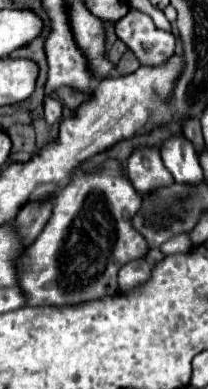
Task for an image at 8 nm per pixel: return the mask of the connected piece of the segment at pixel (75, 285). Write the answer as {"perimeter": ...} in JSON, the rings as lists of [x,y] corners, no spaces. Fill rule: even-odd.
{"perimeter":[[[139,147],[129,157],[127,175],[129,179],[123,175],[121,163],[107,161],[101,173],[91,175],[77,171],[71,181],[61,187],[45,229],[27,249],[21,259],[21,271],[17,273],[21,291],[29,295],[27,307],[77,305],[119,293],[117,271],[129,261],[143,259],[147,251],[145,237],[133,231],[133,215],[141,209],[145,195],[173,183],[159,151],[147,147]],[[129,181],[133,181],[133,185]]]}

